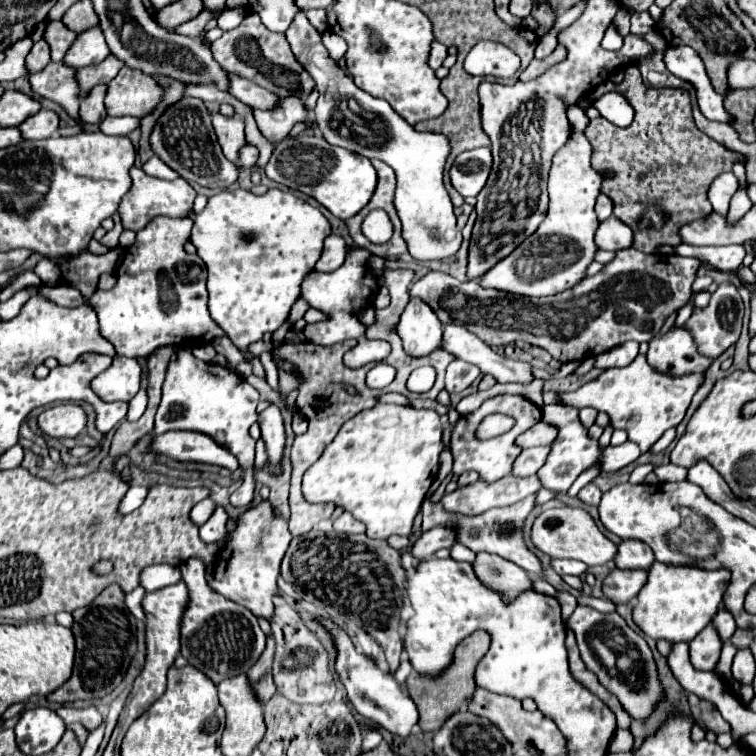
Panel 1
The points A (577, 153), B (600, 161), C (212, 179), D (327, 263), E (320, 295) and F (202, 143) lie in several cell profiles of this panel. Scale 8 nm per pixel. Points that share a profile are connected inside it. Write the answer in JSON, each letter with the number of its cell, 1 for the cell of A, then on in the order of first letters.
{"A":1,"B":2,"C":3,"D":4,"E":5,"F":3}

